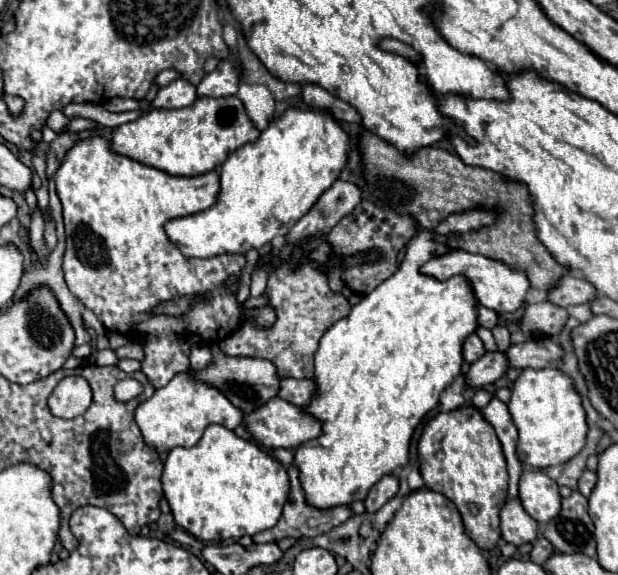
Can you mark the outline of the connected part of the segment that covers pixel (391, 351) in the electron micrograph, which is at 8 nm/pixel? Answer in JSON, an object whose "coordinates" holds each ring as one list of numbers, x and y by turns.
{"coordinates":[[476,207,448,215,432,231,416,233,406,245,406,253,398,271,380,283,372,293,364,295,360,303,352,307,350,315,334,323,320,339,320,347,314,355,314,381,318,391,306,411,322,421,322,435,300,445,294,457,294,465,300,471,300,483,310,505,316,505,318,509,328,509,328,505,350,505,358,499,364,499,370,487,384,475,408,463,410,439,418,423,438,405,442,391,460,375,464,361,464,339,480,327,478,301,470,281,464,275,438,281,420,273,420,267,432,257,454,251,454,247,448,243,436,241,436,235,460,235,478,231,480,227,494,225,496,217,496,211]]}

